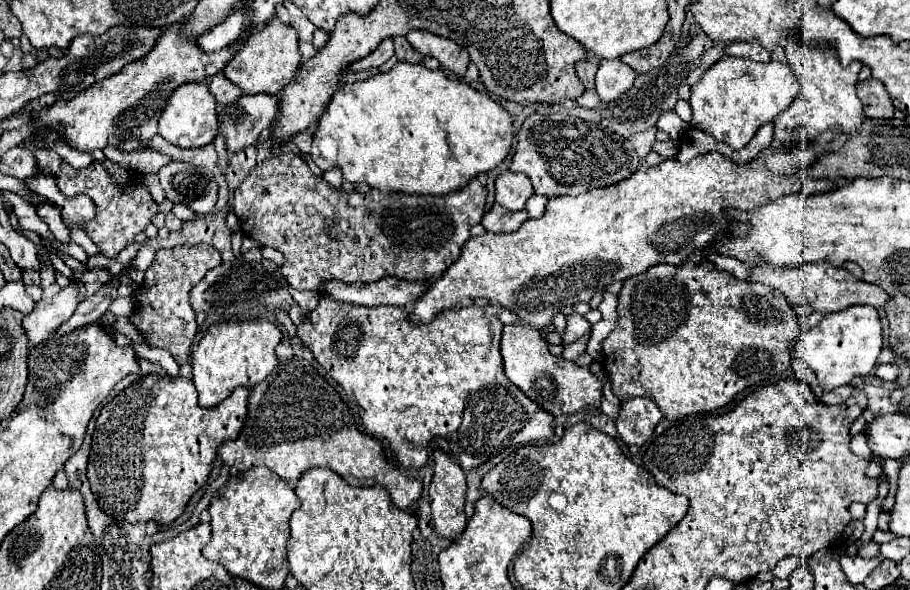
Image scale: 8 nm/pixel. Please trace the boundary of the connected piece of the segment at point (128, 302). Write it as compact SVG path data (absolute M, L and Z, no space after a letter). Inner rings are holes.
M118 297L115 299L112 304L109 306L109 310L116 316L116 317L128 317L133 307L135 306L135 300L131 297Z

